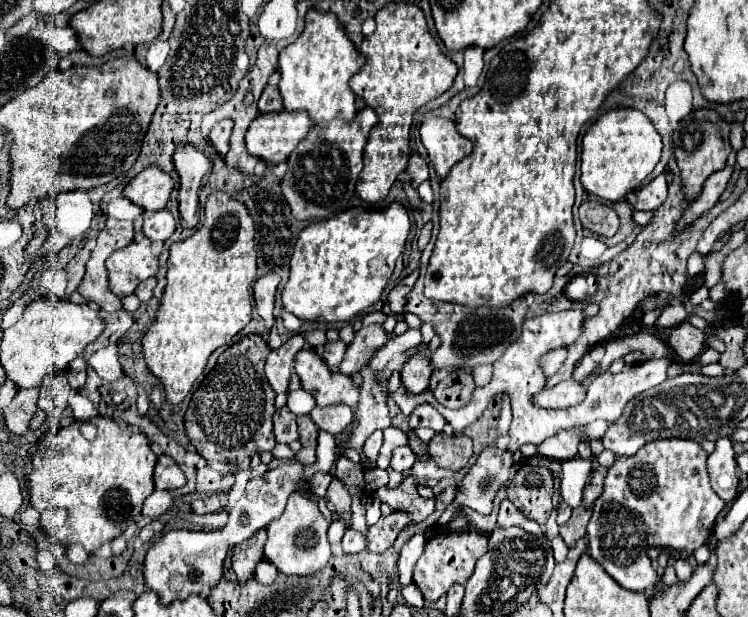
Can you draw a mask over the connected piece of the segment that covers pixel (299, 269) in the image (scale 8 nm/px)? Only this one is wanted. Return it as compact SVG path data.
M389 203L385 211L349 209L331 219L323 219L307 225L295 243L295 251L291 257L291 277L281 295L283 307L303 321L319 321L319 319L329 323L349 321L351 317L355 317L357 313L365 311L367 307L379 301L393 273L397 257L405 249L409 229L411 229L409 209L403 207L401 203Z

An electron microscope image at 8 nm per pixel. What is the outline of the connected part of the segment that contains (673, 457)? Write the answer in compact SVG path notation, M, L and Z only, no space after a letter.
M657 439L649 441L637 455L617 457L605 477L603 493L593 503L593 515L587 525L587 539L591 557L621 585L631 591L645 591L659 581L657 571L651 565L649 549L673 547L677 551L691 553L705 545L713 533L713 525L725 501L711 489L707 477L709 453L693 439Z

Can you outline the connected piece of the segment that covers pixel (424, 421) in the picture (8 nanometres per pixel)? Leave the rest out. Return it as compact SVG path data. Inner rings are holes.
M423 403L423 405L415 407L413 413L409 415L409 427L411 427L411 429L431 427L431 429L435 429L437 433L441 433L443 427L445 427L445 423L447 423L447 421L443 419L443 415L441 415L433 405L429 405L429 403Z

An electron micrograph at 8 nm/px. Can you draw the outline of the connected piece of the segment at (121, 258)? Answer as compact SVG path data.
M143 237L115 251L109 257L107 267L109 267L109 285L113 287L113 293L125 297L133 293L141 281L157 275L159 259L151 249L151 241Z

